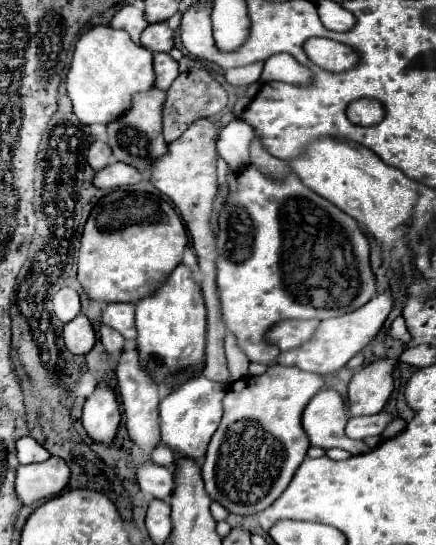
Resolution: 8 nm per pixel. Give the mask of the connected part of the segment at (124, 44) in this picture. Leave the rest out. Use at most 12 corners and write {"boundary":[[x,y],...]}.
{"boundary":[[96,26],[76,42],[66,90],[108,126],[154,88],[152,52]]}

